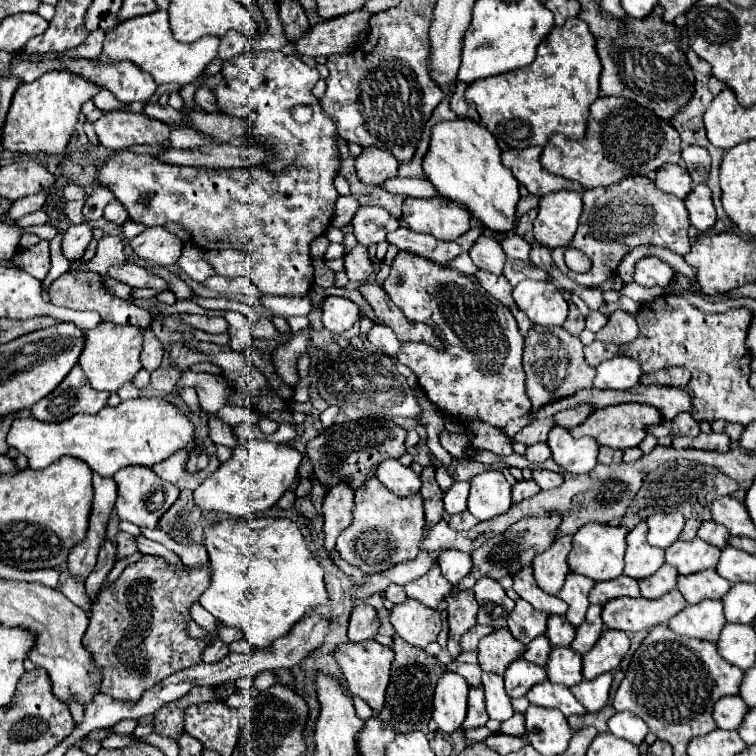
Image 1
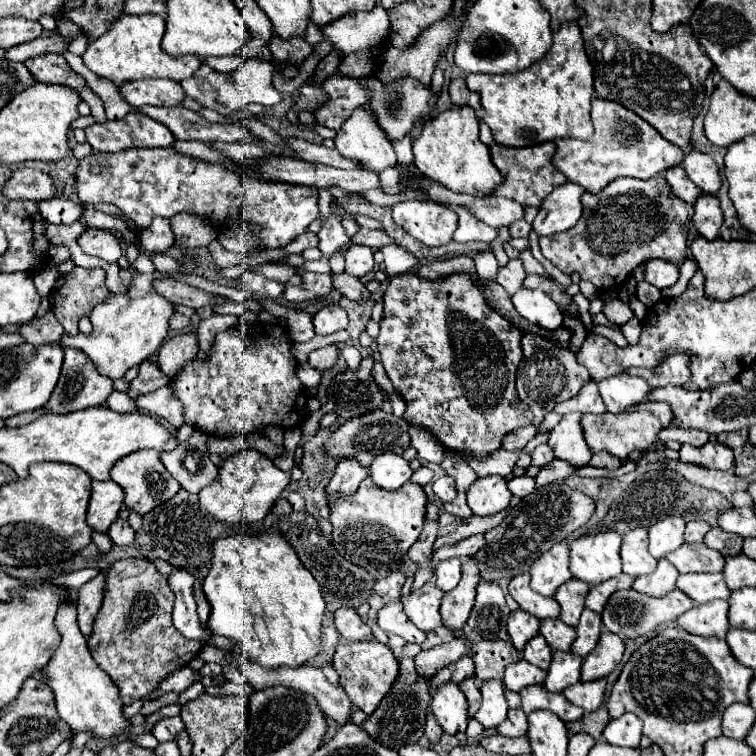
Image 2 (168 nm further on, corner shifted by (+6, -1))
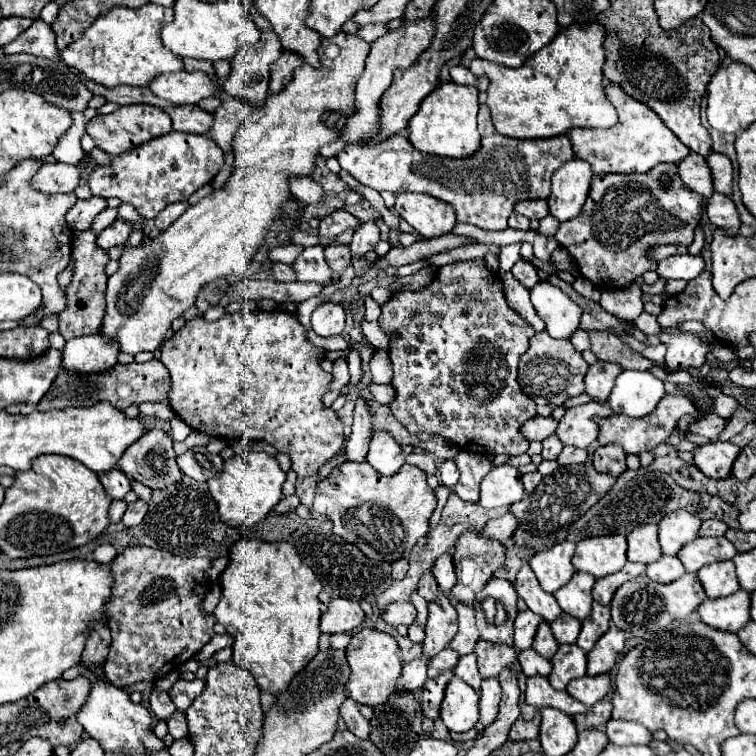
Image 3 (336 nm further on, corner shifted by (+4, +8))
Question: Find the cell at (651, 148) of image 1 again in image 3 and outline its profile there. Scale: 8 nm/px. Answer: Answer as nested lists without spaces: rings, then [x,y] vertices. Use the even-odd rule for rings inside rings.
[[[618,85],[604,87],[608,101],[618,111],[618,125],[608,131],[594,131],[594,129],[572,129],[568,131],[568,139],[572,143],[574,155],[582,161],[588,161],[594,175],[608,175],[608,173],[646,173],[658,163],[680,163],[690,151],[676,139],[676,135],[660,121],[660,117],[644,107],[640,101],[626,95]]]

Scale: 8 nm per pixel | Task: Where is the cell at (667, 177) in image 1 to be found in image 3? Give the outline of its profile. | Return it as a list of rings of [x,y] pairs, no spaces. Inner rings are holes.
[[[690,153],[688,157],[684,157],[678,163],[678,173],[682,183],[690,189],[700,193],[702,197],[712,197],[714,189],[712,189],[712,179],[710,179],[710,171],[708,165],[704,163],[702,155]]]

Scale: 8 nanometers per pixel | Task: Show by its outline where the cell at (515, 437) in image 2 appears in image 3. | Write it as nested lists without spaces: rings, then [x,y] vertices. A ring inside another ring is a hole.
[[[532,417],[530,419],[530,441],[544,441],[556,431],[556,421],[552,417]]]

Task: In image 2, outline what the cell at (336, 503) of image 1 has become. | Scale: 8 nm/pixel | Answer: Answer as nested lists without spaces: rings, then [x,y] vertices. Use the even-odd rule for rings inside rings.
[[[340,460],[328,484],[328,494],[336,494],[336,492],[352,494],[366,476],[368,476],[368,470],[362,468],[358,460]]]

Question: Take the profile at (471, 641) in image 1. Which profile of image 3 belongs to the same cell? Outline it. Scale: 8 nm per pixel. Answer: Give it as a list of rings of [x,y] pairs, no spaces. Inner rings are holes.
[[[420,655],[420,657],[412,659],[410,663],[406,663],[396,691],[420,691],[426,681],[426,671],[428,671],[430,659],[432,657],[428,657],[428,655]]]

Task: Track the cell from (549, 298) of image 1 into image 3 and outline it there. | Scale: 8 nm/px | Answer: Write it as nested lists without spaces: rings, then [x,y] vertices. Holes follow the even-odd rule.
[[[548,281],[536,283],[530,289],[530,301],[536,313],[544,319],[546,331],[556,339],[570,337],[580,325],[580,307],[558,287]]]

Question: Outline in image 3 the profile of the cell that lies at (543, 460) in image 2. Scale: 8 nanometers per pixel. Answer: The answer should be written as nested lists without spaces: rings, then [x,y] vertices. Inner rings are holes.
[[[550,435],[548,439],[542,441],[542,453],[540,453],[540,455],[542,455],[544,459],[556,459],[558,453],[562,451],[562,447],[564,447],[564,445],[560,443],[560,439],[558,439],[556,435]]]

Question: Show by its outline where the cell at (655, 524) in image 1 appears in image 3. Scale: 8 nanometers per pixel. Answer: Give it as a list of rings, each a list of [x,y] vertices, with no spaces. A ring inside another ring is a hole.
[[[678,509],[670,515],[666,515],[658,523],[658,541],[660,541],[662,553],[676,555],[682,545],[686,545],[688,541],[698,537],[700,523],[702,521],[686,509]]]

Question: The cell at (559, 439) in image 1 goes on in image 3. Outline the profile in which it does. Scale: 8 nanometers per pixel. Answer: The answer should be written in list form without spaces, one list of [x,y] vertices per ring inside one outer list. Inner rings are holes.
[[[592,401],[586,405],[572,407],[558,421],[556,435],[562,441],[562,445],[588,449],[598,437],[598,423],[594,421],[594,417],[608,415],[608,413],[610,413],[608,403],[594,403]]]

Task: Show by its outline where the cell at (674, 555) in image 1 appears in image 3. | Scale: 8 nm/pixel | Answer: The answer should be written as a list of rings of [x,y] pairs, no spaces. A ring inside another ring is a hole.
[[[696,537],[692,543],[684,545],[678,559],[684,563],[688,573],[696,573],[700,567],[714,561],[728,561],[736,555],[734,545],[726,537]]]

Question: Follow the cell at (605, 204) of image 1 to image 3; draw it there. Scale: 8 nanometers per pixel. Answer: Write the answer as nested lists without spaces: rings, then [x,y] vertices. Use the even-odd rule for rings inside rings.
[[[660,163],[648,173],[640,175],[596,175],[590,185],[588,201],[584,203],[580,215],[576,219],[570,219],[568,223],[560,223],[556,231],[556,241],[560,247],[564,247],[574,261],[578,263],[580,273],[590,279],[594,285],[610,285],[610,287],[628,287],[638,275],[644,271],[656,269],[656,263],[648,261],[644,257],[644,251],[652,245],[682,245],[690,247],[694,241],[694,231],[700,223],[702,211],[704,211],[706,199],[702,195],[696,195],[684,187],[684,183],[678,177],[674,163]],[[670,175],[670,185],[664,187],[660,177]]]

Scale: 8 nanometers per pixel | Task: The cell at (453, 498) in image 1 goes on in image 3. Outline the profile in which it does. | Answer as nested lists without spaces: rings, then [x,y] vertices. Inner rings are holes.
[[[444,461],[440,465],[440,483],[442,485],[452,489],[458,483],[458,477],[460,477],[460,473],[458,473],[458,469],[456,469],[456,465],[452,461]]]

